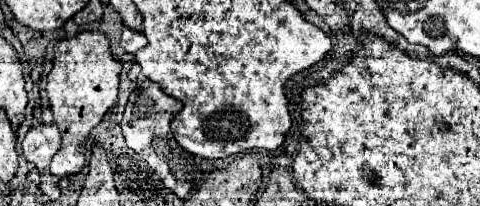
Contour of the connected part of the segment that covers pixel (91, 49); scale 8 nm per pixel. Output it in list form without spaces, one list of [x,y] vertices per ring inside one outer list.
[[[79,32],[73,38],[55,44],[53,68],[47,76],[47,94],[55,124],[61,128],[61,148],[51,160],[51,174],[55,178],[73,176],[85,162],[85,140],[89,132],[101,122],[103,114],[117,102],[121,62],[113,58],[109,38],[101,32]]]

